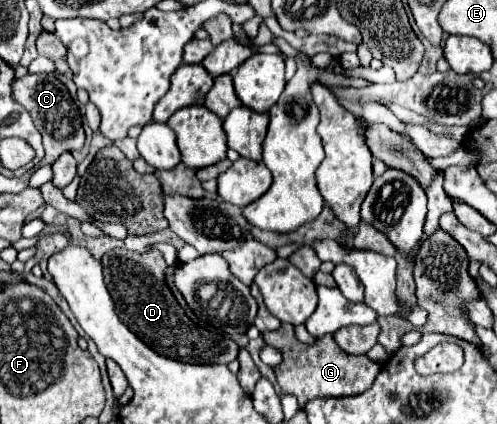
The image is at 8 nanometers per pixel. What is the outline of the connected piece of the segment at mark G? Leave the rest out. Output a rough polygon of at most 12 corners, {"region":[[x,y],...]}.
{"region":[[293,326],[265,332],[283,352],[283,392],[309,398],[361,394],[379,364],[343,352],[331,334],[309,346]]}

